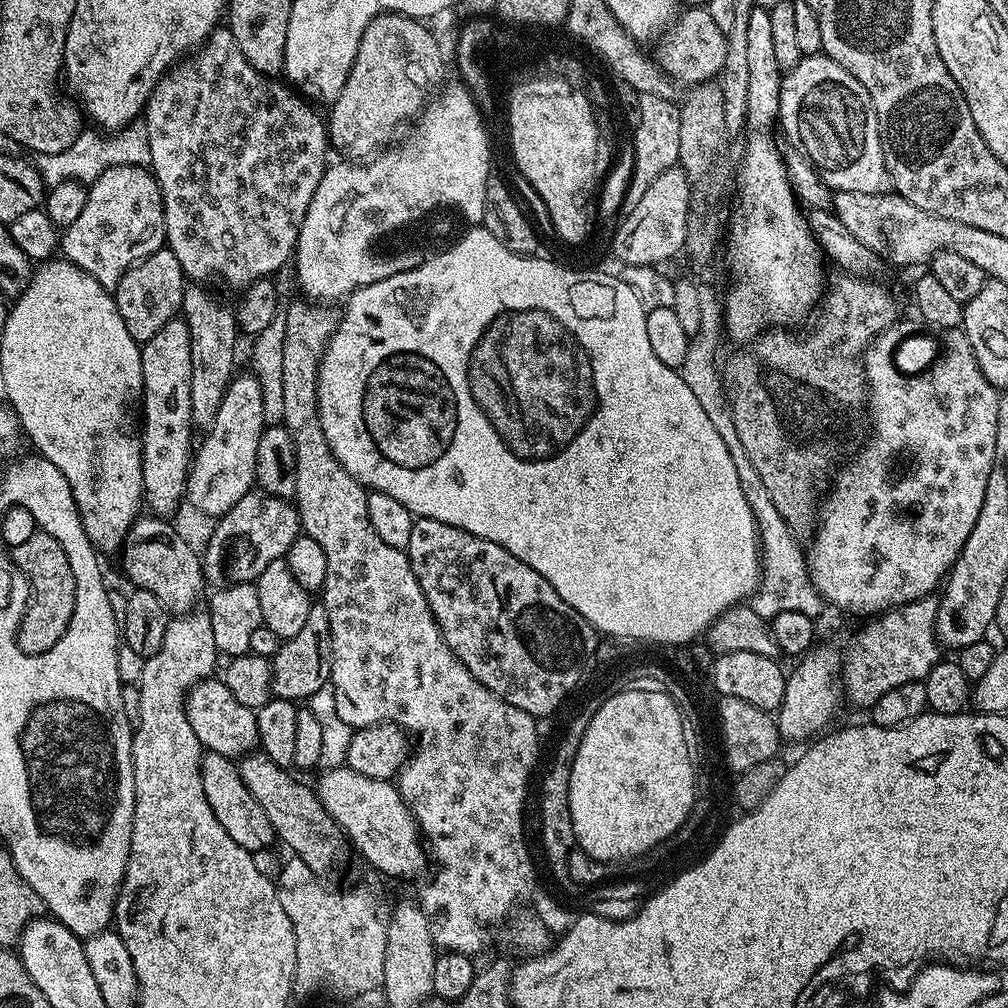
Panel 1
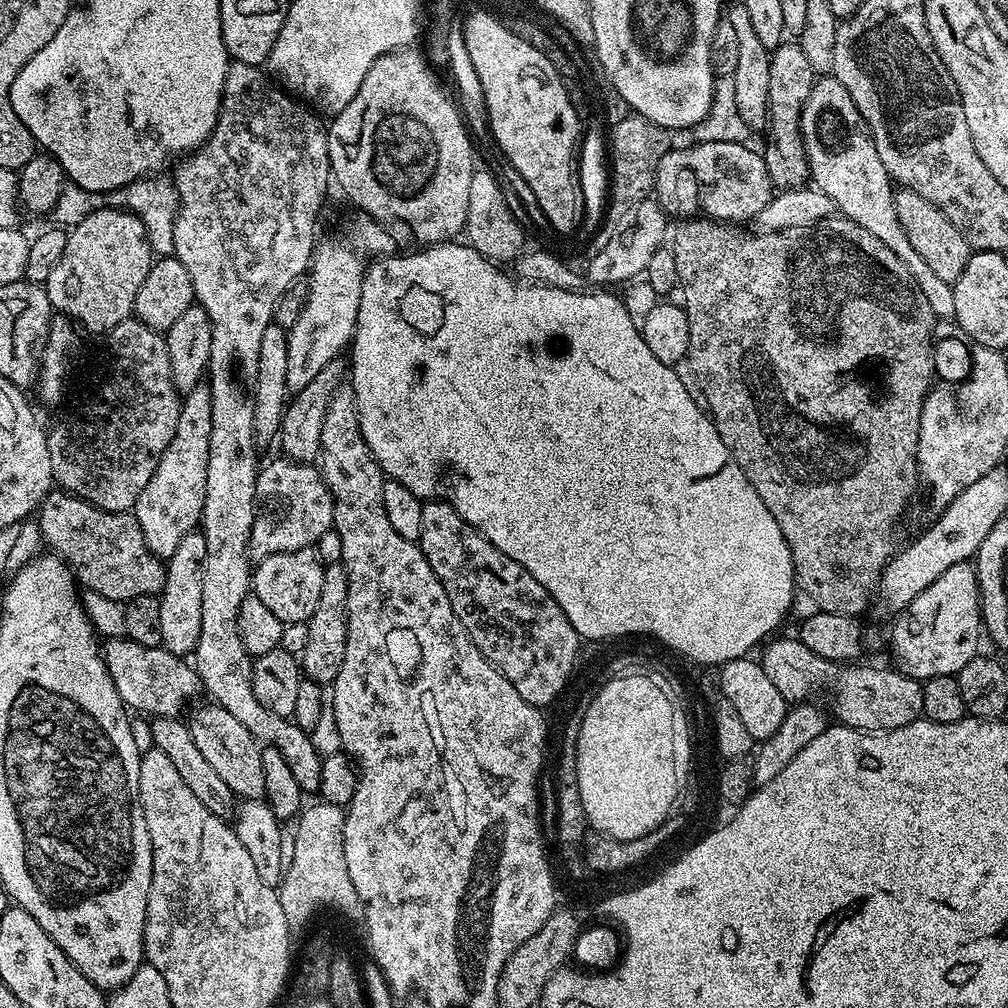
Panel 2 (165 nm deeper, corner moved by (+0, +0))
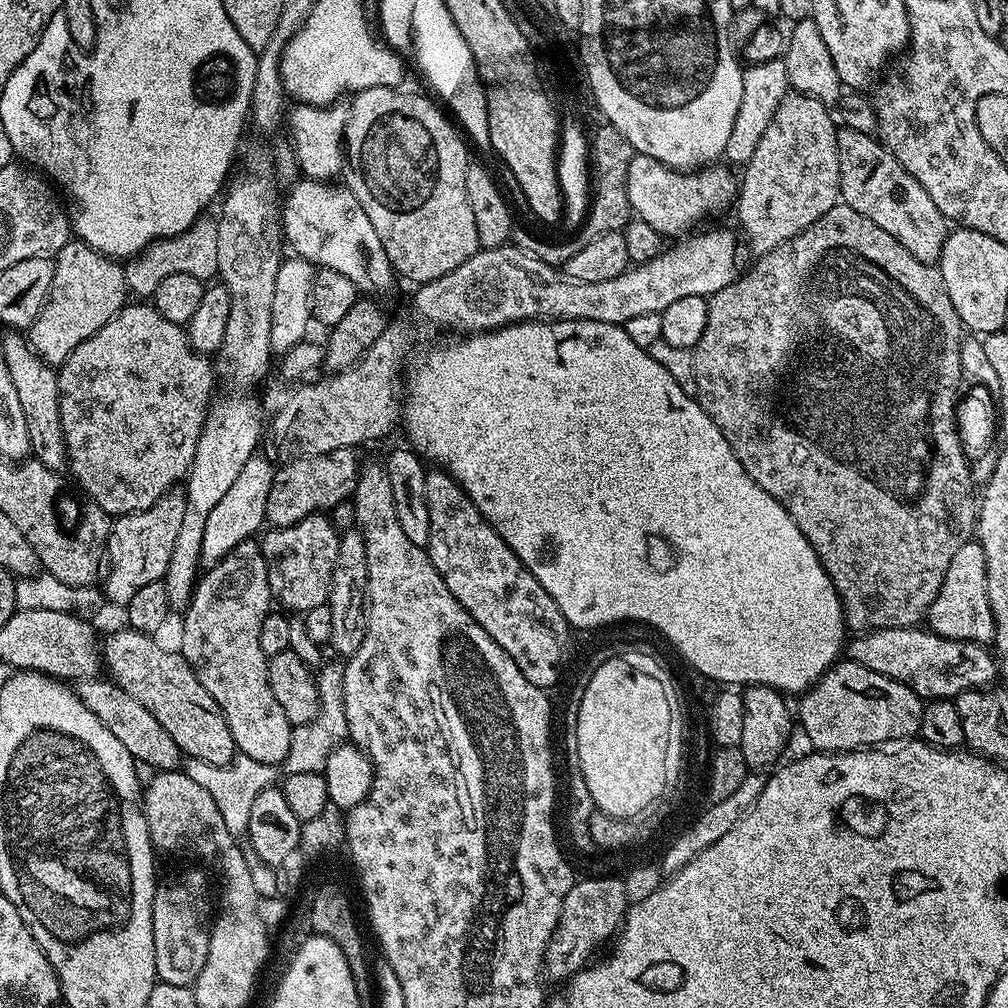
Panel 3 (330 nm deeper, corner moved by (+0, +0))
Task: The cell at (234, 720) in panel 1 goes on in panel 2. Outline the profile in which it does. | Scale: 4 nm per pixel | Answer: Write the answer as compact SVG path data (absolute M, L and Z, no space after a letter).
M127 638L105 639L102 644L104 665L114 682L114 690L122 702L132 710L149 712L149 717L179 717L184 700L201 695L202 685L195 667L187 659L167 652L164 647L151 648Z

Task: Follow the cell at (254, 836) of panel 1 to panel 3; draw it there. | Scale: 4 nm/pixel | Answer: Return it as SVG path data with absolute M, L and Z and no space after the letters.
M84 678L75 685L74 690L80 695L82 702L86 702L86 708L101 719L102 726L106 726L106 730L110 730L110 734L114 734L114 738L118 738L122 746L126 746L133 760L141 765L149 764L152 770L161 772L181 767L182 753L174 738L170 738L170 734L162 730L162 722L158 722L158 718L154 718L154 714L146 710L146 706L142 706L138 698L130 698L130 694L126 694L126 690L122 690L119 684L112 683L108 678Z

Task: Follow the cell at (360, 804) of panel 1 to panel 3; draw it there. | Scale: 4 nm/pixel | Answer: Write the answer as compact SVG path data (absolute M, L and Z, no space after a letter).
M255 539L243 540L238 546L234 546L234 550L230 550L228 556L223 556L199 577L196 590L192 593L192 601L183 613L184 625L180 628L178 650L184 655L186 662L190 662L198 682L202 682L206 690L210 690L214 702L222 710L239 755L254 758L254 762L279 766L287 761L290 754L294 726L286 718L286 714L282 714L282 706L278 706L278 698L274 698L274 690L270 690L268 657L259 644L263 622L273 608L268 571L259 543Z

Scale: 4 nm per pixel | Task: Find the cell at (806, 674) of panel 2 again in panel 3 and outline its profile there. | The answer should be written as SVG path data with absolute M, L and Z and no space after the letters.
M847 658L833 664L828 673L803 693L799 700L799 727L800 724L804 727L804 732L808 735L809 742L812 743L811 747L817 752L855 752L868 750L873 746L887 745L884 744L887 740L907 741L919 733L922 710L925 706L925 701L902 682L894 682L890 678L886 678L886 674L878 674Z

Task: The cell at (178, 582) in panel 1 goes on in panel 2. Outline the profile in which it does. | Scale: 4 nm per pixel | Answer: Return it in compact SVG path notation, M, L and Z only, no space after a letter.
M52 490L40 504L38 523L43 543L52 547L87 591L123 602L163 592L165 561L147 548L135 515L107 512L63 490Z

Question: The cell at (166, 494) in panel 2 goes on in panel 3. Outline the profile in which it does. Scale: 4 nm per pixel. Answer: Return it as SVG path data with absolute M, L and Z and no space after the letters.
M183 491L167 492L154 506L144 512L131 512L112 520L112 532L108 536L106 575L102 580L103 595L120 606L127 606L137 590L155 580L163 580L166 566L170 566L170 553L178 539L178 529L186 510Z

